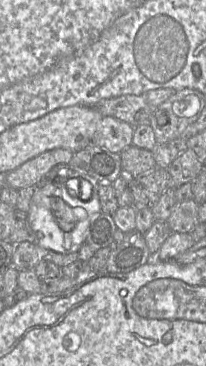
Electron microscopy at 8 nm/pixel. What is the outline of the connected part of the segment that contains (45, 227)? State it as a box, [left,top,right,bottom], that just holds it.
[28,180,101,254]

